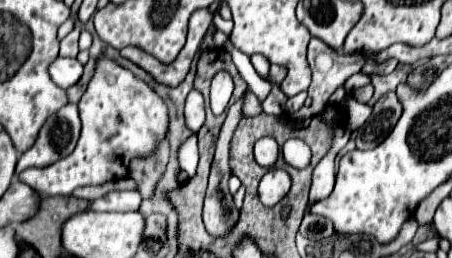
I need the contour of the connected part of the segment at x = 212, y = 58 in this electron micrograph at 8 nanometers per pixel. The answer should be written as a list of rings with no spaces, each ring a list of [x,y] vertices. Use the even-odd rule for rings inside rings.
[[[210,49],[210,51],[206,51],[206,53],[200,55],[194,89],[198,89],[206,97],[206,103],[208,103],[208,87],[210,87],[210,81],[222,69],[236,73],[236,67],[232,63],[232,57],[230,57],[230,53],[226,49]]]

